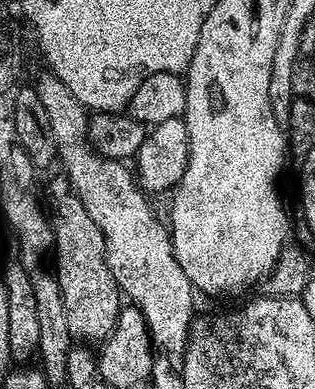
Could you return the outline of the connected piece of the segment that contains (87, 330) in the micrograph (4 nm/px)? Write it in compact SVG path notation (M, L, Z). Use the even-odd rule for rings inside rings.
M58 175L49 187L47 185L47 218L54 231L55 268L72 336L85 343L104 342L117 327L123 294L105 262L103 235L99 227L95 227L91 215L87 215L87 207L79 203L79 195L64 175Z

